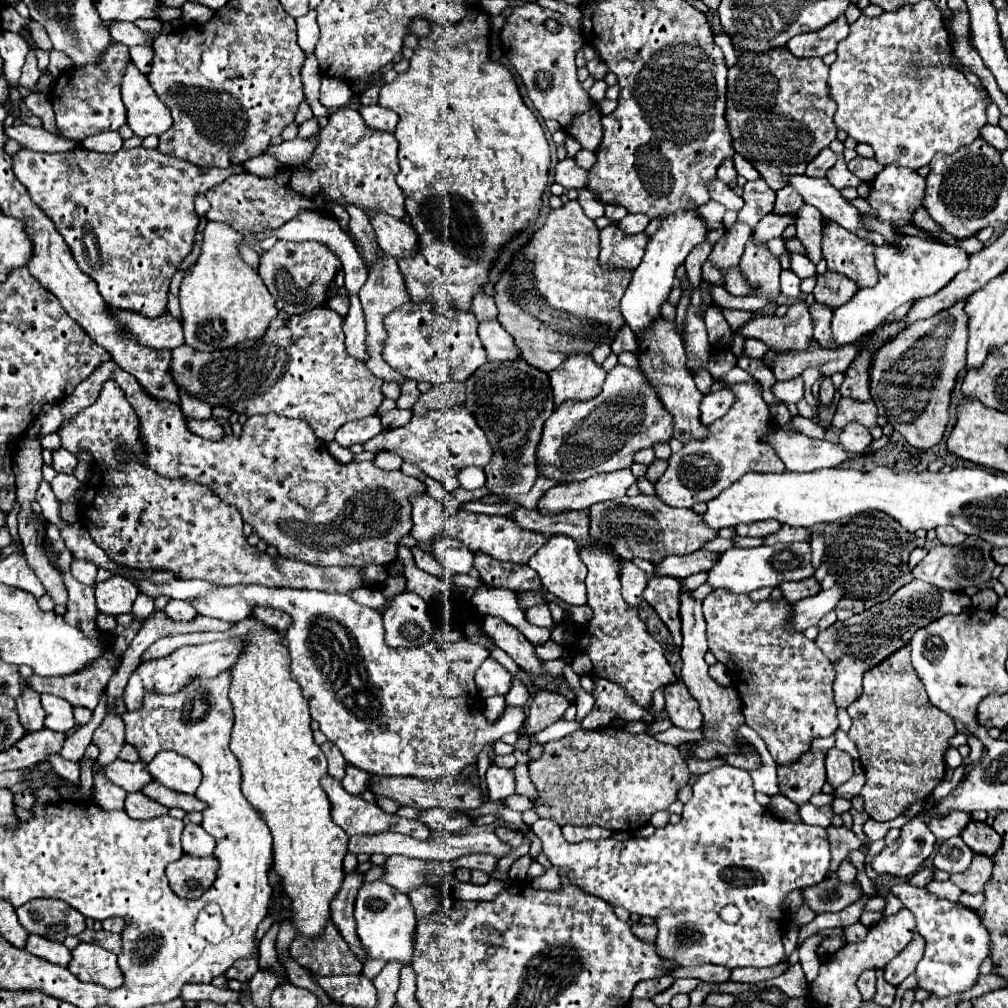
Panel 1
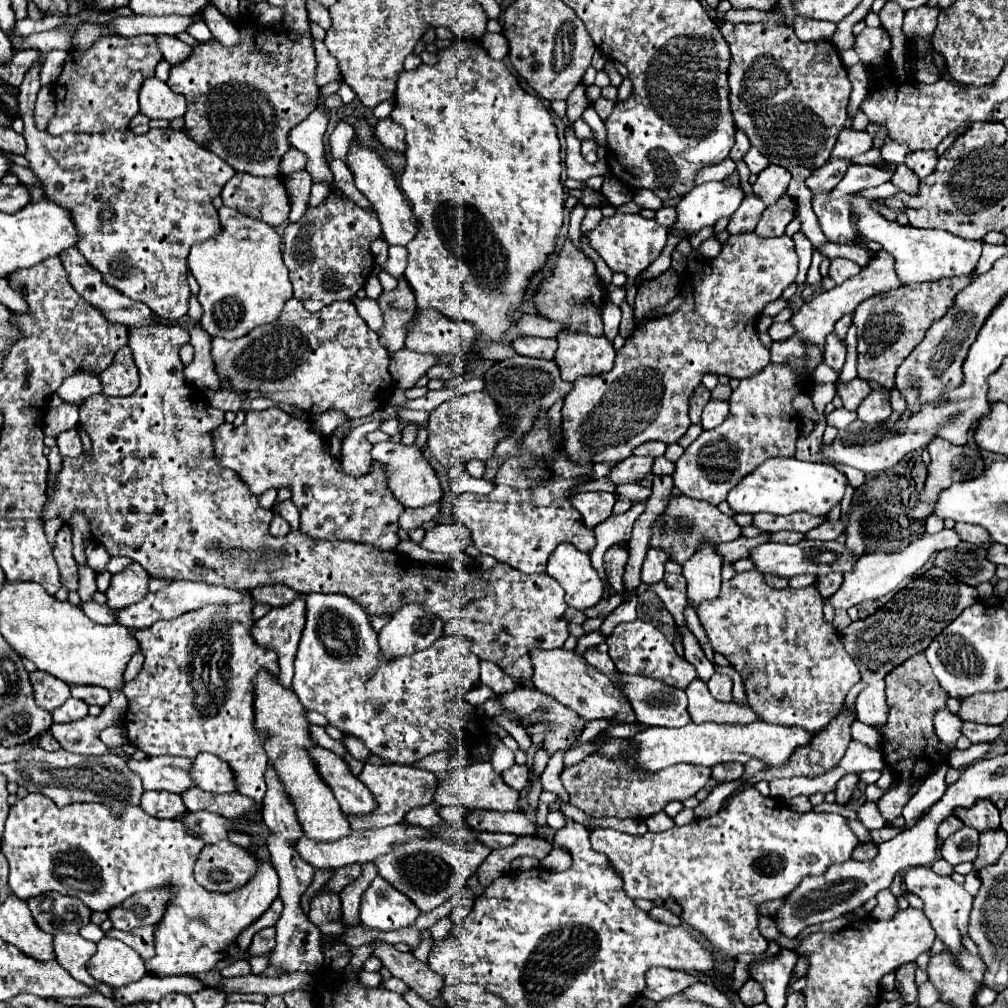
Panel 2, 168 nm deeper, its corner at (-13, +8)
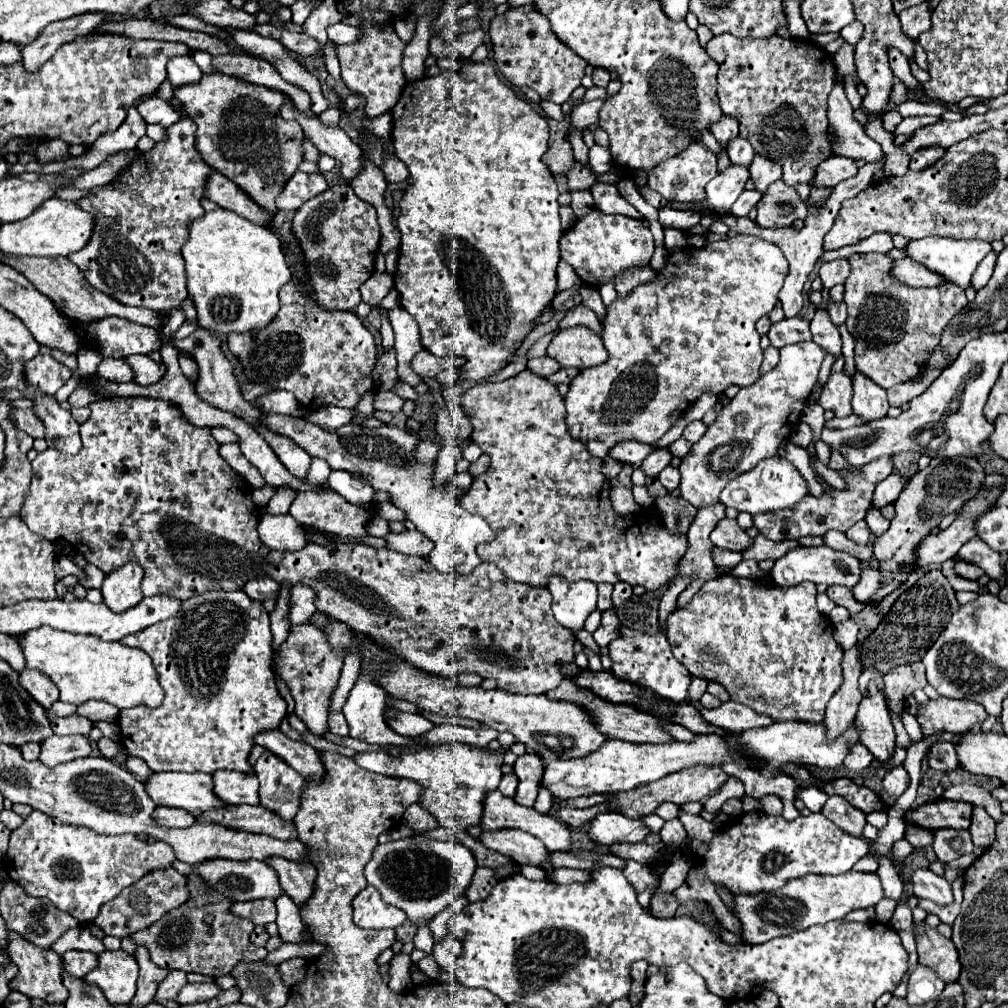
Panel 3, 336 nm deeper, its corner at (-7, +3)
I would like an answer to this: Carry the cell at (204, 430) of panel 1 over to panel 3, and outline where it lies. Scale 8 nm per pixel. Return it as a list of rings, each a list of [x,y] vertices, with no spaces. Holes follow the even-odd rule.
[[[110,398],[110,400],[100,400],[96,404],[90,404],[92,408],[92,416],[88,422],[82,424],[82,450],[74,456],[70,454],[58,454],[52,452],[50,448],[46,452],[40,452],[36,456],[36,460],[32,462],[32,484],[30,484],[30,492],[24,498],[24,506],[20,512],[20,518],[26,522],[26,526],[44,536],[50,542],[56,540],[66,540],[68,544],[72,544],[72,548],[76,548],[76,552],[80,552],[88,564],[98,566],[104,574],[110,574],[114,568],[120,568],[122,564],[136,560],[144,566],[146,576],[142,580],[142,592],[144,596],[170,596],[170,598],[178,598],[178,600],[188,600],[192,596],[198,596],[202,592],[208,590],[236,590],[236,588],[244,588],[244,584],[252,578],[256,578],[258,574],[268,574],[272,576],[276,582],[288,582],[288,584],[296,584],[306,582],[312,584],[312,588],[316,590],[316,608],[328,616],[332,616],[334,620],[340,620],[344,624],[348,624],[348,628],[362,632],[362,634],[370,634],[374,640],[378,640],[380,644],[388,644],[396,654],[402,654],[410,664],[414,664],[416,668],[422,668],[430,674],[442,674],[442,676],[456,676],[458,672],[476,672],[482,678],[494,678],[498,682],[500,690],[508,690],[512,694],[546,694],[548,690],[554,690],[564,674],[562,674],[562,666],[568,662],[574,662],[574,636],[572,632],[568,632],[568,628],[564,628],[562,624],[556,624],[552,610],[550,610],[550,602],[552,596],[548,590],[540,590],[540,588],[528,588],[526,584],[516,584],[514,580],[508,580],[500,568],[496,568],[496,564],[480,564],[470,576],[458,574],[458,572],[438,572],[426,558],[420,556],[406,556],[400,552],[392,552],[388,548],[372,548],[372,546],[364,546],[364,544],[330,544],[330,546],[318,546],[318,544],[306,544],[304,550],[300,552],[276,552],[270,550],[268,546],[264,546],[258,538],[256,532],[256,524],[258,524],[258,508],[254,506],[254,502],[250,500],[250,486],[246,484],[246,480],[232,470],[224,458],[218,454],[220,444],[212,438],[210,428],[194,428],[182,414],[182,410],[172,404],[172,402],[164,402],[164,400],[154,400],[154,398]]]

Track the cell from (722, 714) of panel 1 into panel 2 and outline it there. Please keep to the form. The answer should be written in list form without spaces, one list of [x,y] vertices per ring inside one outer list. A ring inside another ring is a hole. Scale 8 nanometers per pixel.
[[[702,545],[682,569],[688,581],[688,601],[694,609],[702,601],[714,601],[720,593],[722,559],[716,555],[716,545]]]

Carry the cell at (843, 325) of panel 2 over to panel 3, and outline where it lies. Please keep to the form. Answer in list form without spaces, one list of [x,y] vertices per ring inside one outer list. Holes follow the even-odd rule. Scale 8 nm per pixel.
[[[828,300],[826,302],[826,308],[828,308],[828,314],[830,314],[830,318],[832,318],[832,322],[836,324],[836,326],[840,326],[840,324],[844,324],[846,322],[846,308],[844,308],[844,302],[832,302],[832,300]]]

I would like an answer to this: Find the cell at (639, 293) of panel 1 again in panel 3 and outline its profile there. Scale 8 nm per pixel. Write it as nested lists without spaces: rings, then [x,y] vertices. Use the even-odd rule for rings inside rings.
[[[730,164],[726,170],[720,170],[716,178],[712,178],[710,184],[706,186],[706,194],[708,194],[706,202],[726,210],[732,208],[736,198],[744,192],[748,178],[750,178],[750,172],[746,166]]]

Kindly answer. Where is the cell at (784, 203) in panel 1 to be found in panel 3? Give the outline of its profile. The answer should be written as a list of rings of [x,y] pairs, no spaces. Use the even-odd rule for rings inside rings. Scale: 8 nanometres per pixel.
[[[834,156],[834,158],[824,160],[818,166],[816,176],[814,176],[814,182],[816,184],[824,184],[828,188],[834,188],[838,182],[856,176],[856,172],[858,172],[858,166],[856,166],[856,162],[852,158]]]

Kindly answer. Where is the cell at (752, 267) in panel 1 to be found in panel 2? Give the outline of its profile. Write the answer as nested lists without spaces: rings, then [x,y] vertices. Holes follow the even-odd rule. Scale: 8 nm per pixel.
[[[786,193],[782,195],[782,199],[778,199],[778,203],[764,209],[762,219],[754,229],[754,233],[762,239],[780,237],[792,219],[794,219],[794,201]]]

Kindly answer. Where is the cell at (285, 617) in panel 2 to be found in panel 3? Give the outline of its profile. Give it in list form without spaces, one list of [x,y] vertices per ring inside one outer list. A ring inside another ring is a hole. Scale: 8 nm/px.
[[[298,582],[292,586],[292,598],[290,598],[290,622],[292,622],[292,626],[306,624],[308,616],[312,616],[316,612],[314,598],[316,598],[316,592],[308,584]]]

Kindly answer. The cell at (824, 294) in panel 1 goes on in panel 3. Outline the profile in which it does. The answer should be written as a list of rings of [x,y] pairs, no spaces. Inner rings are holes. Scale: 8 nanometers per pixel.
[[[832,260],[824,262],[820,268],[820,280],[826,290],[830,290],[836,284],[844,284],[850,274],[850,262],[848,260]]]

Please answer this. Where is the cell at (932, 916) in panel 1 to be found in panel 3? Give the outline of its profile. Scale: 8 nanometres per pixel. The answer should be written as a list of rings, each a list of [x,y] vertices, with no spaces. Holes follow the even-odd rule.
[[[920,868],[912,876],[912,890],[920,898],[928,898],[936,904],[950,904],[952,902],[952,888],[946,878],[934,874],[928,868]]]

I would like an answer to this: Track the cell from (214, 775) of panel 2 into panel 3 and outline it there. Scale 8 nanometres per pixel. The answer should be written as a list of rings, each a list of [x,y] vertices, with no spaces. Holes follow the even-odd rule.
[[[220,770],[212,774],[214,792],[226,804],[260,804],[258,798],[258,778],[244,772]]]

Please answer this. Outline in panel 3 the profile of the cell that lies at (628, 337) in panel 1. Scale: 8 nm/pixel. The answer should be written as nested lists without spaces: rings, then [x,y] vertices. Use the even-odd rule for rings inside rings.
[[[592,208],[584,218],[576,220],[560,238],[562,260],[574,268],[578,278],[588,286],[612,282],[616,272],[636,266],[644,268],[650,264],[654,254],[654,236],[644,222],[628,216],[608,216]]]

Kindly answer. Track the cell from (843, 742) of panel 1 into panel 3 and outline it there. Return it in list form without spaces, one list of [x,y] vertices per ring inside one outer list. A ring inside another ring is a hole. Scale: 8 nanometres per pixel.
[[[798,788],[796,794],[804,800],[804,804],[810,812],[820,812],[828,800],[828,796],[824,796],[824,792],[820,792],[820,788]]]

